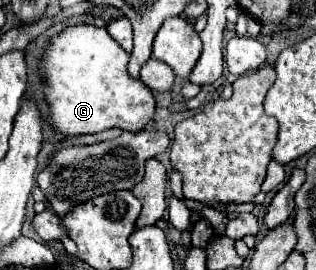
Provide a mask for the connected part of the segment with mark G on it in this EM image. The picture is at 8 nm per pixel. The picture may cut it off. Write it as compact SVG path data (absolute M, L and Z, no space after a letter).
M77 23L53 35L39 65L53 129L61 135L99 133L111 127L141 131L153 119L155 101L139 79L129 77L127 61L129 53L115 43L105 27Z

